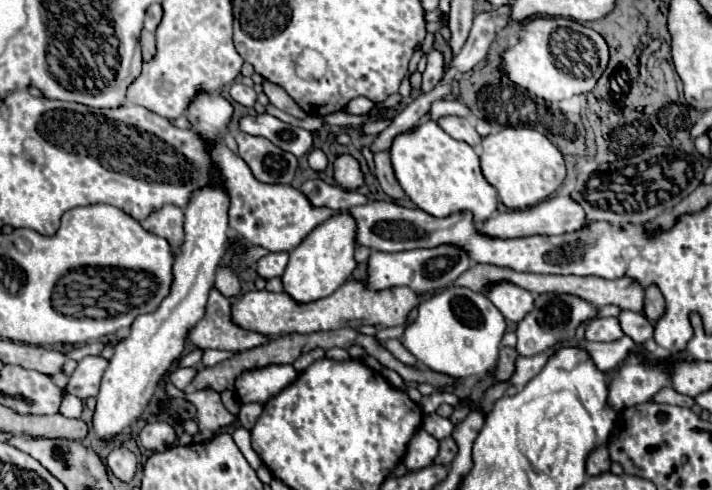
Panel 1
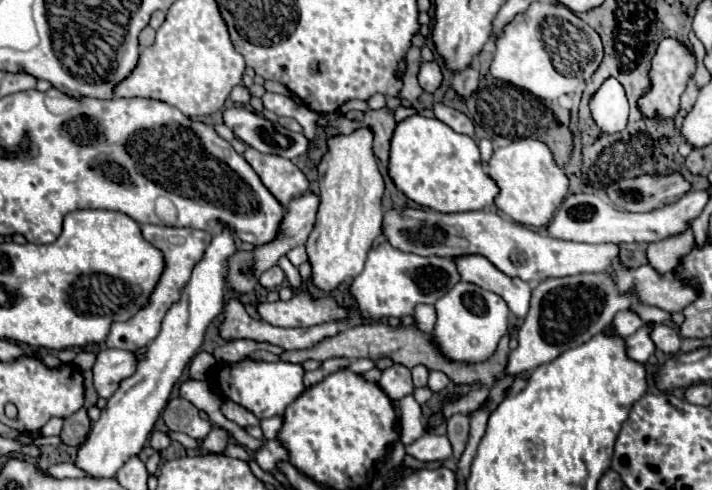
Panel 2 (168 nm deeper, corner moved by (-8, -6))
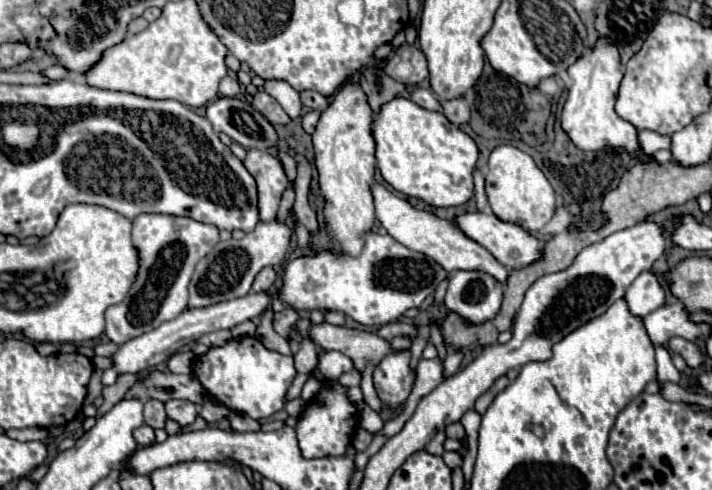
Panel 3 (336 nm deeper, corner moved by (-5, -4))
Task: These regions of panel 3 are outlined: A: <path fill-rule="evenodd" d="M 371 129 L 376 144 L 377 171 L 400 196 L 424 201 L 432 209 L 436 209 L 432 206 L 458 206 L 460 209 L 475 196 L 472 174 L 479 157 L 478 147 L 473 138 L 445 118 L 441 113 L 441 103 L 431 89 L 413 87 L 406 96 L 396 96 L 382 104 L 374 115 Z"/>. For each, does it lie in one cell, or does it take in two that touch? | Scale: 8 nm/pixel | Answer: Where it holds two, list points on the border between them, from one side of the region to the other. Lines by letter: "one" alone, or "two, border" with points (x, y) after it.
A: two, border (407, 94), (421, 107), (440, 112)

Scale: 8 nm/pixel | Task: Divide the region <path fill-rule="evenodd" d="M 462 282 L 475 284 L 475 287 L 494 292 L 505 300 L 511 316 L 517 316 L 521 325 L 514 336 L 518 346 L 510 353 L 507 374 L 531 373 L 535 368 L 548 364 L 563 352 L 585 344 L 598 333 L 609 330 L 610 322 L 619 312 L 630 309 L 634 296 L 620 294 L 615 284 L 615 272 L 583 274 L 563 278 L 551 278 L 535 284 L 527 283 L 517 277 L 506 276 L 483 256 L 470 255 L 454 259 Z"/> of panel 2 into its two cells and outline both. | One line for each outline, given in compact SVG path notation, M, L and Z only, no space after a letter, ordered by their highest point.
M470 255L454 259L462 282L475 284L475 287L494 292L505 300L511 316L522 322L530 307L533 284L517 277L506 276L483 256Z
M613 270L598 274L551 278L535 284L527 316L519 322L519 332L514 332L519 345L511 350L506 373L531 373L535 368L559 359L563 352L577 348L593 336L598 336L598 333L609 330L613 317L630 309L634 300L632 295L619 293Z

